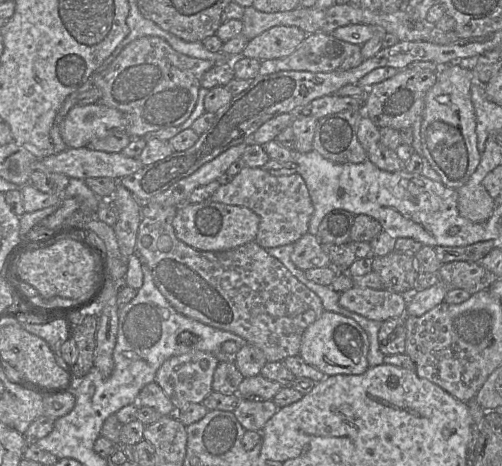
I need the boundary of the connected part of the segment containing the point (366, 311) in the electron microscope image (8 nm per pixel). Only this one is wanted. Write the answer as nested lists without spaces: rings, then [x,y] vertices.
[[[353,286],[339,295],[339,304],[367,319],[384,322],[404,317],[408,306],[407,296],[386,289]]]

